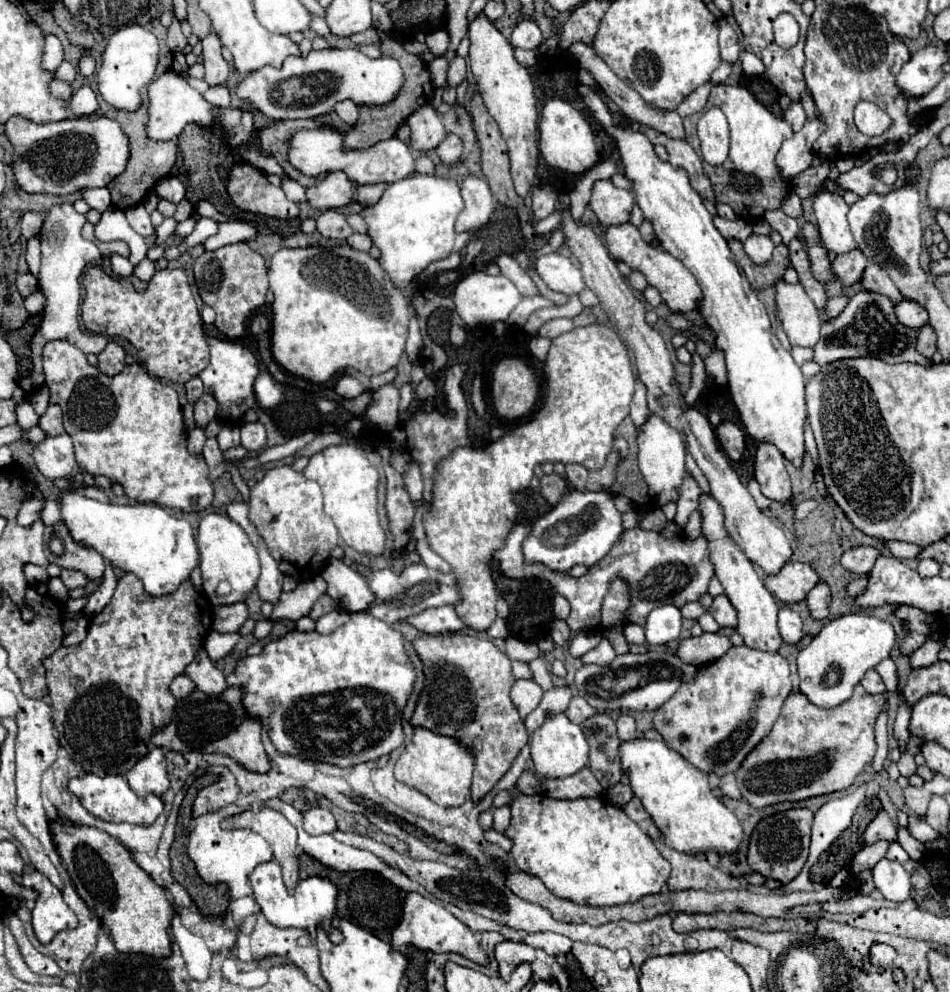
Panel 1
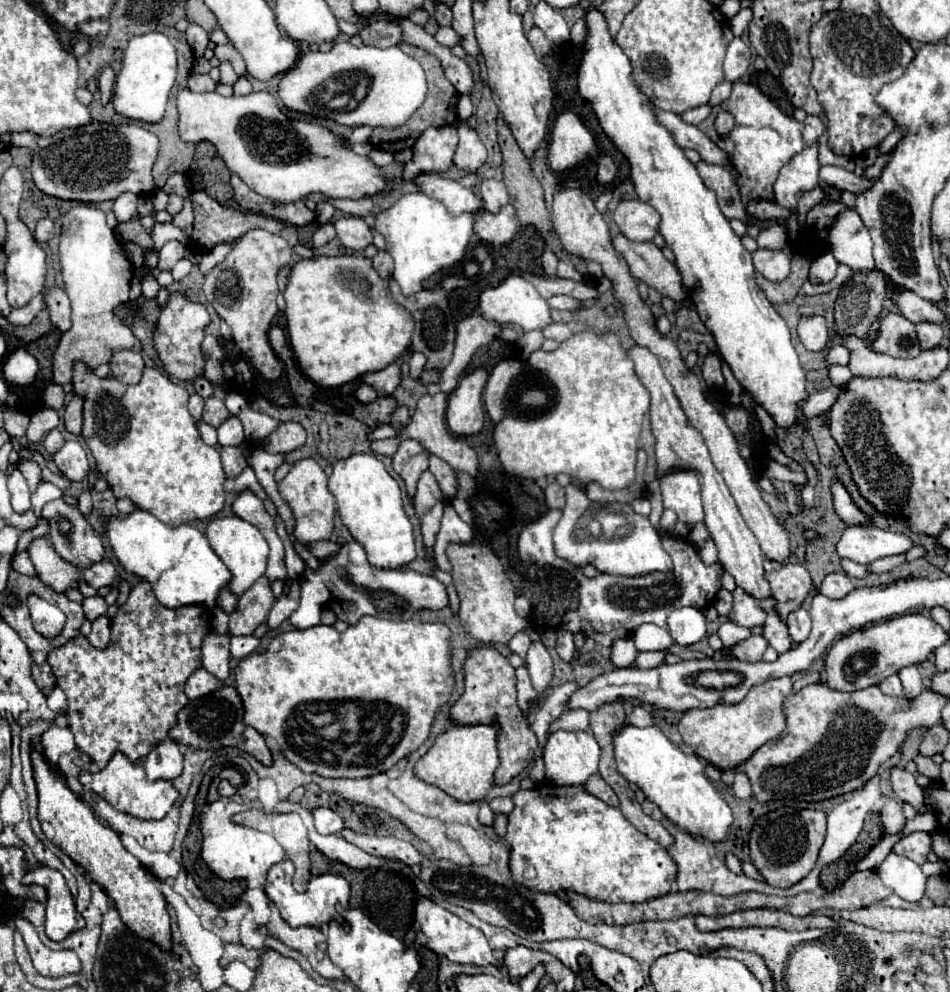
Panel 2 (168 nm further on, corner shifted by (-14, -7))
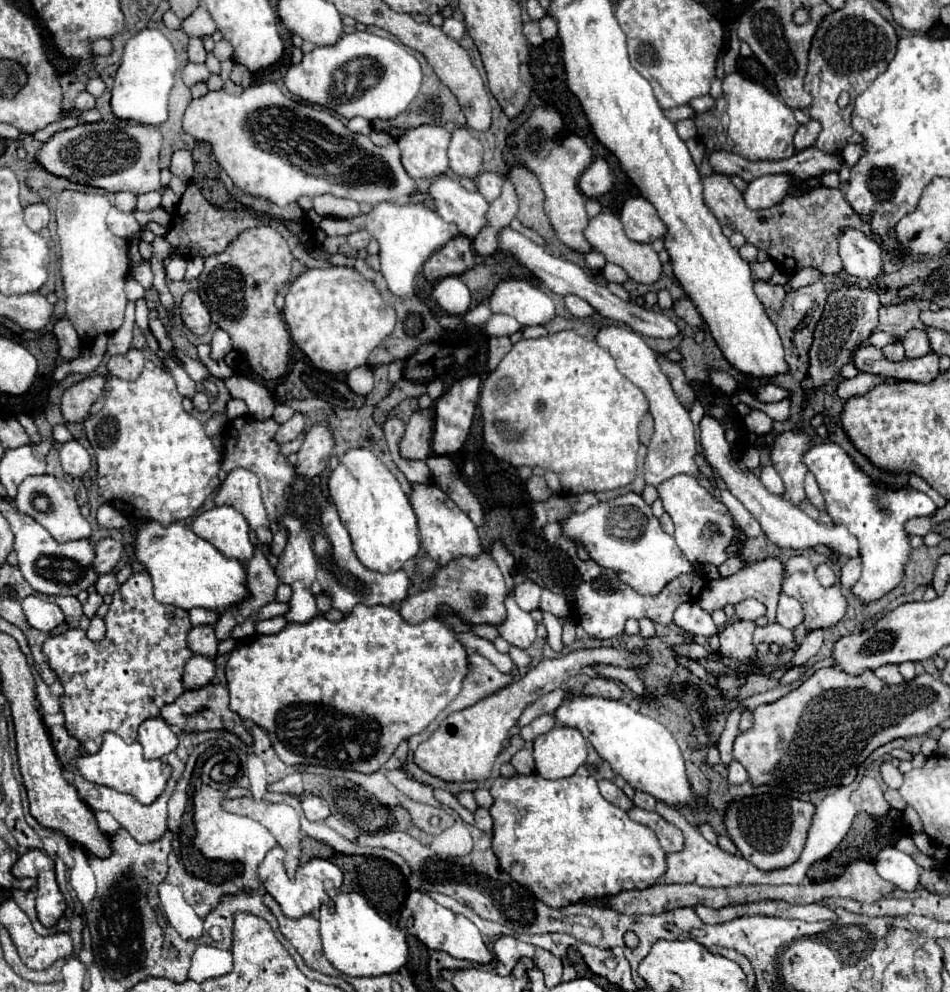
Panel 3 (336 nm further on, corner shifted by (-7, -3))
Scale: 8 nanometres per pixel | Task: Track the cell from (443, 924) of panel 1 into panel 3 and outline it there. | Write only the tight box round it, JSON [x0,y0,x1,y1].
[407,892,491,964]

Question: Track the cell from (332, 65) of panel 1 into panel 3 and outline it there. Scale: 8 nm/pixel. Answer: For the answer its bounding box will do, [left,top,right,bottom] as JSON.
[285,26,423,120]

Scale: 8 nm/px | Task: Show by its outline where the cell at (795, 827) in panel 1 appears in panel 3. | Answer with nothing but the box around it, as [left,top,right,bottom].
[723,794,815,870]

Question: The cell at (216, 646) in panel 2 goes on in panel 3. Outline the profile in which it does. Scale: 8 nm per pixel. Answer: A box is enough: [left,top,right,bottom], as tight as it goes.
[187,624,219,658]

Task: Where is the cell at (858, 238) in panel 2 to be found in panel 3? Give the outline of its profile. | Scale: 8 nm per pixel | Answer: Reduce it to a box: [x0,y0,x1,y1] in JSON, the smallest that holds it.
[839,230,883,280]

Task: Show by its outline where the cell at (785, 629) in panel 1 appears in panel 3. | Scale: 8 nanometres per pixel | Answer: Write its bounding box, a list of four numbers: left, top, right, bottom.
[777,594,803,628]

